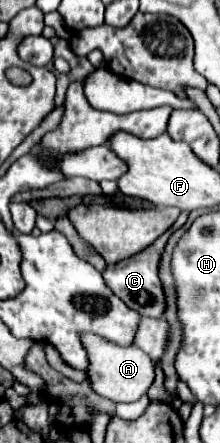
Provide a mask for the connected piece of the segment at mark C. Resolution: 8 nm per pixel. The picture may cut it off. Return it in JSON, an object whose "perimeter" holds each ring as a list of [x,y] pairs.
{"perimeter":[[[182,213],[178,217],[178,221],[160,237],[156,239],[150,247],[146,247],[142,253],[138,253],[136,257],[132,259],[124,259],[120,263],[114,263],[114,265],[106,265],[106,269],[102,271],[102,277],[106,281],[106,285],[112,289],[112,293],[116,293],[116,297],[120,297],[130,309],[136,309],[140,311],[142,315],[146,317],[162,317],[164,313],[164,295],[162,295],[162,283],[158,279],[158,257],[170,237],[170,233],[174,229],[178,229],[182,223],[186,221],[186,215]]]}

